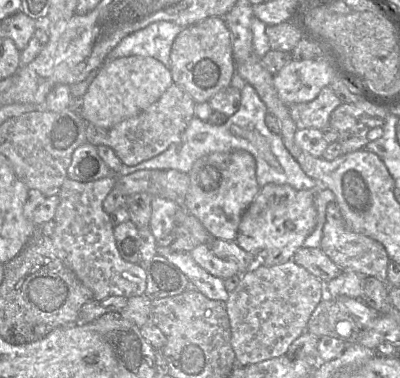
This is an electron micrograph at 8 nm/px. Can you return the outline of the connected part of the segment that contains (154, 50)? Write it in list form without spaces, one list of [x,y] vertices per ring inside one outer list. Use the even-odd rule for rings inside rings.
[[[157,21],[124,37],[108,54],[106,61],[127,56],[152,57],[171,68],[171,48],[183,27],[170,21]]]

